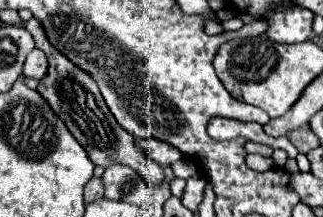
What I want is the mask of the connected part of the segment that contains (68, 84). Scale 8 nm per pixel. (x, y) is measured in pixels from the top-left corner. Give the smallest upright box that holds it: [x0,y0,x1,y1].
[25,18,165,188]

